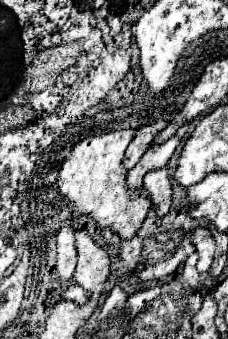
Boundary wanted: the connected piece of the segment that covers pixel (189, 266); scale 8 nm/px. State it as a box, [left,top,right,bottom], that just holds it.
[182,252,200,290]

